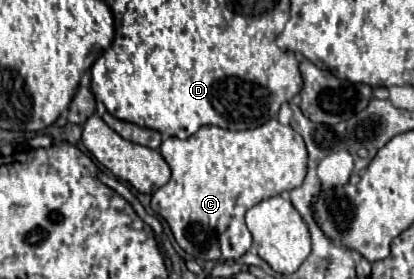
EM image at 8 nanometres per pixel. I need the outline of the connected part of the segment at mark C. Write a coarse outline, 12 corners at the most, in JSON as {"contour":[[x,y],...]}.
{"contour":[[275,118],[201,126],[159,152],[151,208],[195,260],[239,260],[245,212],[301,186],[307,148]]}

